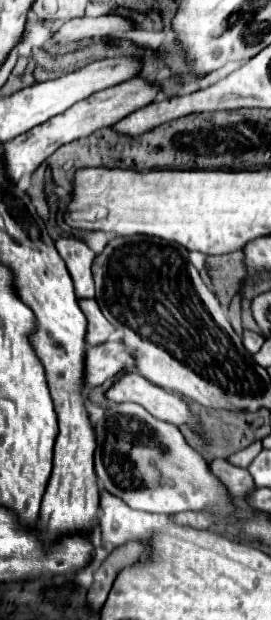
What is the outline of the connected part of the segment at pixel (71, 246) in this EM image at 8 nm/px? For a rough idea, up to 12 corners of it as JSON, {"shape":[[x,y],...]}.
{"shape":[[62,237],[64,259],[78,299],[94,297],[96,253],[80,239]]}

